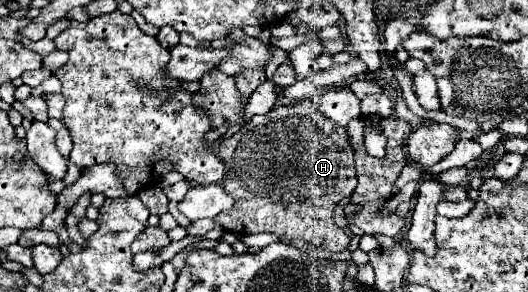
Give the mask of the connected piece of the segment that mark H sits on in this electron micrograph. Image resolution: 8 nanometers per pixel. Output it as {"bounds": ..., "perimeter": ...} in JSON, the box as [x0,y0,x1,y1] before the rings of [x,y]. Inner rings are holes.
{"bounds":[214,96,356,252],"perimeter":[[[316,96],[306,100],[298,100],[286,106],[276,106],[268,114],[252,116],[252,120],[240,128],[234,136],[222,140],[220,144],[220,160],[226,166],[224,174],[224,190],[236,202],[228,212],[218,214],[214,218],[224,230],[236,234],[252,234],[252,232],[270,232],[280,238],[280,242],[306,240],[310,246],[342,252],[350,244],[350,236],[334,224],[332,212],[336,204],[352,196],[356,188],[356,172],[354,172],[354,148],[348,142],[348,134],[342,126],[330,122],[318,106],[314,106]]]}

